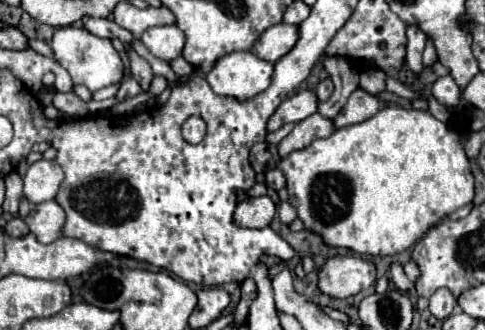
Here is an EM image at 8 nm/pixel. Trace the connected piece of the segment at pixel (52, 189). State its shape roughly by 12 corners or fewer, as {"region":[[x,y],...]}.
{"region":[[37,160],[25,174],[31,204],[53,200],[63,170]]}

